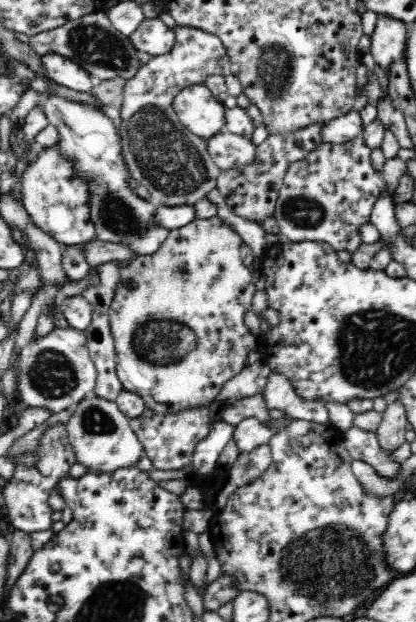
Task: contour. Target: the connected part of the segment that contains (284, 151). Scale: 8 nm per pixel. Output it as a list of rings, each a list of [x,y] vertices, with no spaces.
[[[317,122],[294,132],[269,134],[265,141],[257,145],[253,163],[247,163],[240,169],[221,170],[217,177],[216,189],[222,195],[223,201],[231,207],[233,213],[259,224],[267,217],[273,217],[288,165],[307,157],[313,149],[317,149],[323,143],[321,129],[325,125],[325,122]]]

